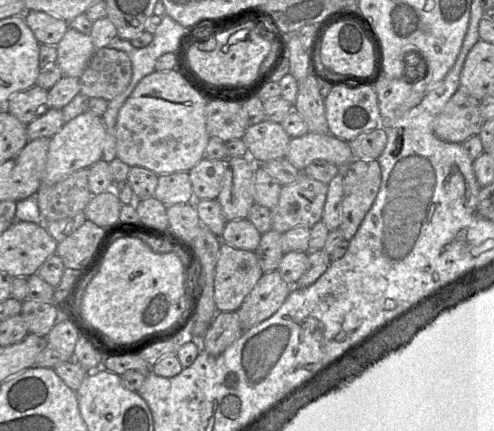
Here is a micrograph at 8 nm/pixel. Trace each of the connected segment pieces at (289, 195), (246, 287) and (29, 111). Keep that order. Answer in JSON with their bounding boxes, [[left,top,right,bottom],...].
[[271,175,328,233],[214,242,263,312],[4,85,48,125]]

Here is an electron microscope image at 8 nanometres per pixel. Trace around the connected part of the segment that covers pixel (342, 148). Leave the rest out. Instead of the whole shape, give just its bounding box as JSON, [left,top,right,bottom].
[286,132,355,171]

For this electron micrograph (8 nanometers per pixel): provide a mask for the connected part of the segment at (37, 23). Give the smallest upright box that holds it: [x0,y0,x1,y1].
[24,11,69,46]

